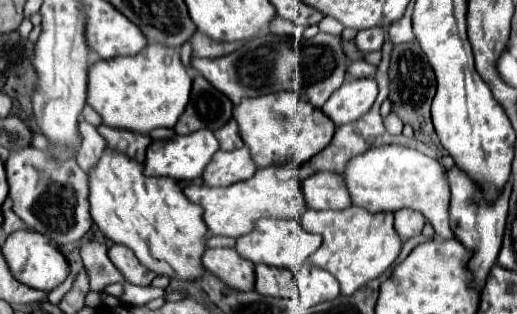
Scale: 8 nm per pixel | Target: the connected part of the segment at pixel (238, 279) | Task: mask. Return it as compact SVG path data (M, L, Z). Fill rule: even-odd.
M212 248L202 258L204 268L234 290L254 290L254 264L238 256L234 248Z

